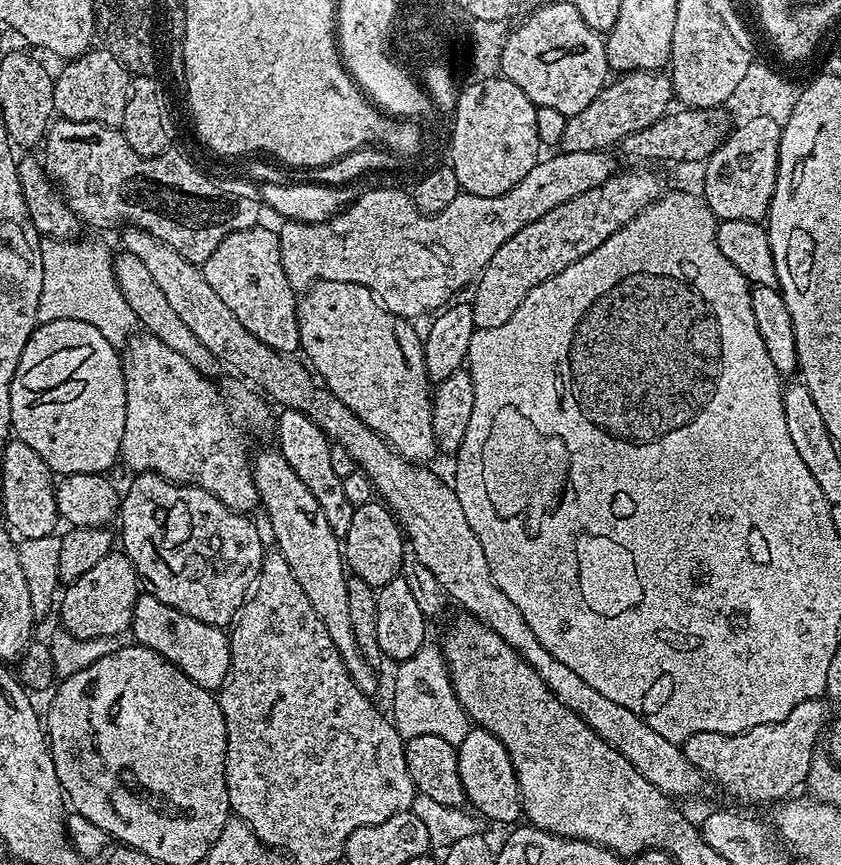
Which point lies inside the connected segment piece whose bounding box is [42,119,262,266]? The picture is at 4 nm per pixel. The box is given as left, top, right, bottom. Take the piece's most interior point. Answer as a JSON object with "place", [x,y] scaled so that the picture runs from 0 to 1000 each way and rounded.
{"place":[125,212]}

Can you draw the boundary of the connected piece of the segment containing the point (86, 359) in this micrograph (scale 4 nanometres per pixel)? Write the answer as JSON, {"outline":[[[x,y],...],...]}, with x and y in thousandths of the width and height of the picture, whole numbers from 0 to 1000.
{"outline":[[[65,370],[48,375],[40,383],[38,390],[31,395],[31,405],[26,405],[26,414],[21,418],[21,428],[14,438],[12,446],[12,483],[14,484],[13,498],[18,508],[31,511],[50,534],[62,542],[63,547],[71,550],[82,550],[83,548],[107,548],[117,546],[127,547],[128,540],[133,535],[143,532],[143,517],[145,516],[145,502],[150,497],[150,442],[147,440],[147,422],[145,420],[144,408],[139,399],[132,398],[119,383],[102,372],[92,370]]]}

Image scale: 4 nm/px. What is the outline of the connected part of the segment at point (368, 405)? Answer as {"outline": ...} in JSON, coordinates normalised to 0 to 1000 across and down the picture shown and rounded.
{"outline":[[[380,324],[356,343],[352,366],[357,387],[356,406],[361,407],[360,415],[383,440],[384,447],[397,454],[422,481],[430,483],[436,495],[448,499],[478,529],[509,534],[512,527],[520,526],[502,388],[485,376],[489,373],[482,366],[467,365],[458,358],[435,331],[391,324]]]}

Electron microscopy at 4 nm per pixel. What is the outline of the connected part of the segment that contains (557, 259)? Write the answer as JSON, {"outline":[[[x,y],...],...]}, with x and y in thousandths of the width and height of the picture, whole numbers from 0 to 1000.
{"outline":[[[734,198],[716,215],[706,215],[706,220],[697,220],[697,224],[687,224],[687,229],[678,229],[678,234],[668,234],[668,238],[659,238],[644,252],[633,254],[611,275],[606,275],[597,284],[592,284],[592,294],[583,298],[583,303],[571,313],[565,325],[566,339],[559,343],[564,358],[564,372],[567,379],[586,379],[597,377],[611,358],[625,345],[625,340],[635,331],[649,326],[649,321],[659,321],[673,312],[687,298],[702,294],[725,271],[730,271],[744,257],[749,257],[763,242],[784,231],[787,225],[785,208],[775,199]]]}

